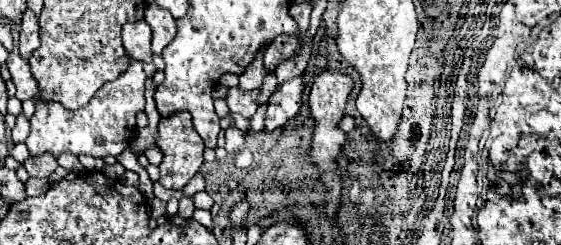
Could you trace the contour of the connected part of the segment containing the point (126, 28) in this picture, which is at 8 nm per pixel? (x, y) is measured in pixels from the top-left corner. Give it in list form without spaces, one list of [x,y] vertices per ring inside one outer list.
[[[145,21],[123,25],[123,47],[135,61],[151,61],[151,27]]]

